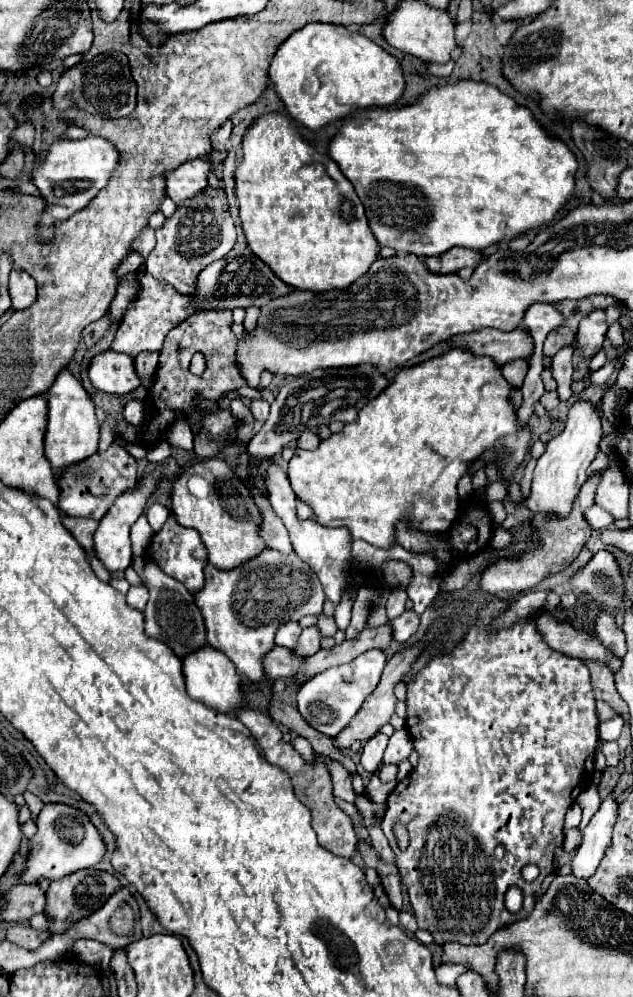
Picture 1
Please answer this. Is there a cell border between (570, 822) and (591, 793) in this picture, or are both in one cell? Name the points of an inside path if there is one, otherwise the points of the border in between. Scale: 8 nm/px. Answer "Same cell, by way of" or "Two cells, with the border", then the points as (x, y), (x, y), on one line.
Two cells, with the border (577, 801), (580, 805), (580, 808), (582, 808), (582, 821), (580, 822), (579, 827)

